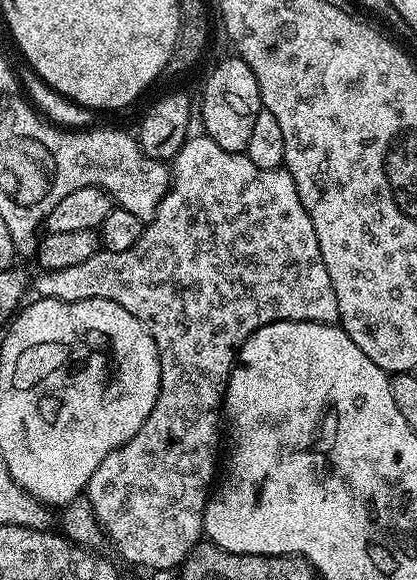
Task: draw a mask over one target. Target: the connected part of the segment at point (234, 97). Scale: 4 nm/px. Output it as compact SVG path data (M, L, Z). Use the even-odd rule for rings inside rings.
M230 54L210 70L205 89L201 92L201 104L199 100L204 135L223 146L223 150L244 153L247 141L251 138L251 130L255 127L255 118L259 118L261 111L259 82L255 82L251 66L247 66L240 56Z

